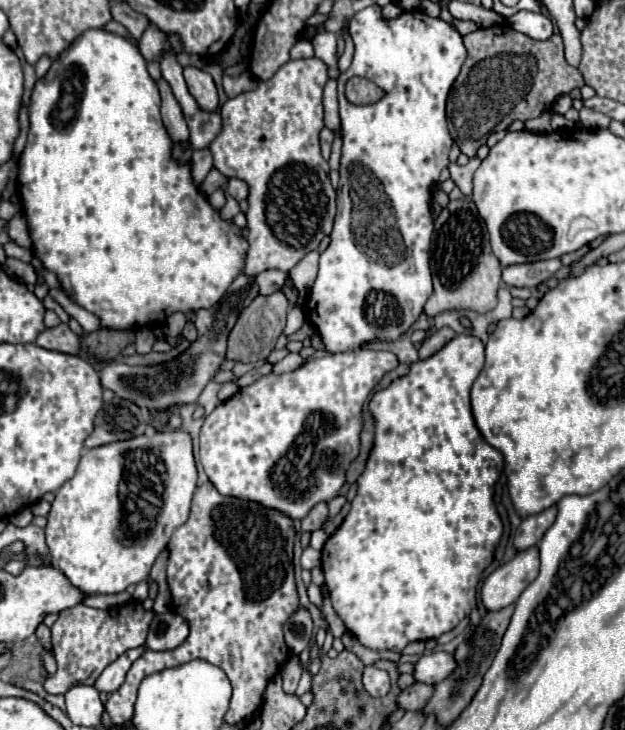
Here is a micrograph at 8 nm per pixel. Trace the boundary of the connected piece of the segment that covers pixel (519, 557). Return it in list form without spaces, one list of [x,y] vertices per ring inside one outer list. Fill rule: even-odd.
[[[538,547],[518,551],[514,559],[498,567],[484,579],[480,589],[482,603],[488,611],[498,611],[514,603],[520,593],[538,577]]]

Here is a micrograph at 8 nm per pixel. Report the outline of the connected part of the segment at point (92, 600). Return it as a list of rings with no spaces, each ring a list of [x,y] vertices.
[[[122,591],[116,595],[90,595],[82,603],[86,603],[88,607],[96,607],[96,609],[114,609],[114,607],[126,605],[130,599],[132,599],[130,591]]]

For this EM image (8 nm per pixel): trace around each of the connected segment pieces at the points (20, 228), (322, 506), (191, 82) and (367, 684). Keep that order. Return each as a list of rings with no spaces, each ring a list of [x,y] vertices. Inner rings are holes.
[[[16,213],[10,221],[8,221],[8,235],[14,243],[18,243],[20,247],[30,247],[32,241],[30,241],[30,235],[28,235],[28,229],[26,229],[26,219],[22,213]]]
[[[318,503],[304,519],[302,519],[302,531],[316,531],[322,529],[324,523],[328,521],[328,505],[326,503]]]
[[[186,67],[184,77],[186,77],[188,89],[196,97],[198,105],[204,111],[216,111],[218,109],[218,89],[216,89],[212,77],[206,71],[196,69],[196,67]]]
[[[374,665],[364,669],[364,689],[372,697],[384,697],[390,691],[390,677],[386,671],[376,669]]]

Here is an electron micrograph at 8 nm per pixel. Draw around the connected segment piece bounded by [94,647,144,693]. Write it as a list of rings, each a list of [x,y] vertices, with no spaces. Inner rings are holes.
[[[136,647],[136,649],[128,649],[126,653],[122,653],[114,663],[110,663],[102,673],[100,677],[96,679],[94,687],[98,691],[104,691],[104,693],[114,693],[122,683],[124,683],[124,677],[128,673],[128,669],[132,667],[132,663],[144,653],[144,647]]]

